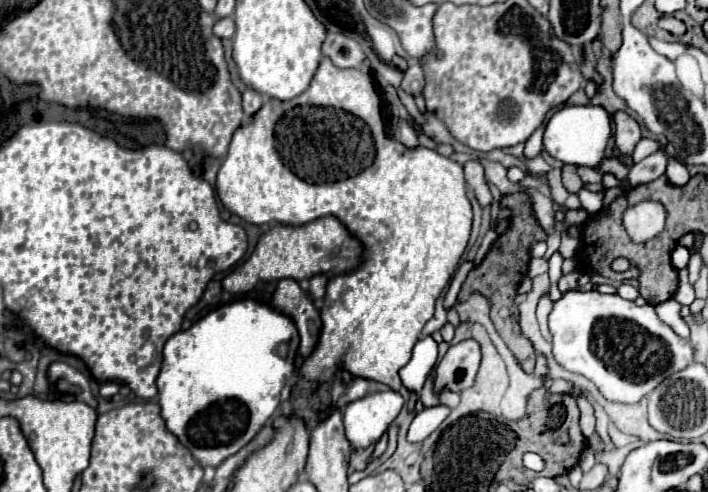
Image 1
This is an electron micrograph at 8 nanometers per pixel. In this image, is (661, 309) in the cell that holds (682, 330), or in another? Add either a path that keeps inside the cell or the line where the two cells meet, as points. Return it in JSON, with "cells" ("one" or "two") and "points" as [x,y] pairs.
{"cells":"one","points":[[673,319]]}

